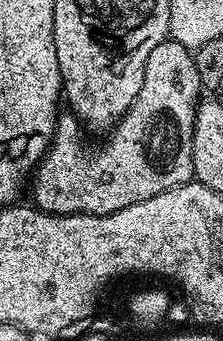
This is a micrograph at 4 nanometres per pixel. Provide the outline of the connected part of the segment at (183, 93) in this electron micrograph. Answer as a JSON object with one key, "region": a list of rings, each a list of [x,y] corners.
{"region":[[[170,37],[164,39],[161,45],[157,45],[157,49],[153,49],[153,53],[149,53],[149,61],[145,61],[145,81],[141,85],[141,93],[137,93],[137,101],[133,101],[133,105],[129,105],[118,123],[110,128],[106,136],[108,139],[104,143],[99,143],[96,147],[86,147],[83,144],[84,132],[74,114],[63,113],[56,118],[51,144],[33,172],[34,206],[49,215],[108,215],[129,205],[137,205],[137,201],[149,201],[149,197],[157,197],[157,193],[165,193],[182,183],[192,182],[195,174],[195,111],[199,108],[203,94],[204,89],[201,77],[197,75],[192,48],[181,45]]]}

